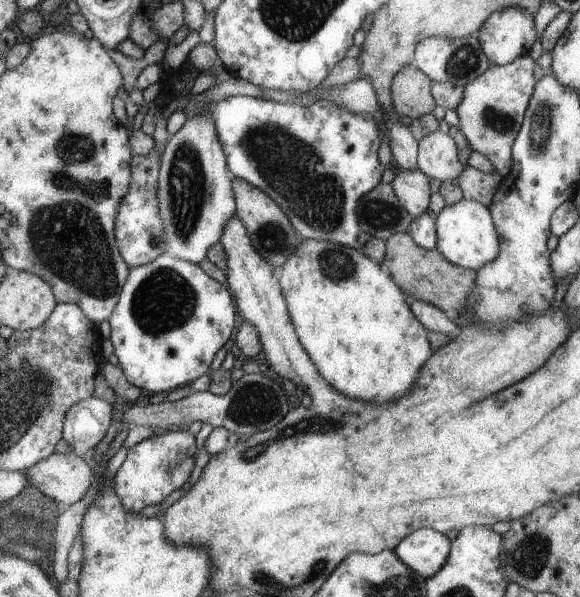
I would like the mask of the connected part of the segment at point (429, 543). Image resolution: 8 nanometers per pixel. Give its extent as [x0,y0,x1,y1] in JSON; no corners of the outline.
[394,528,450,580]

